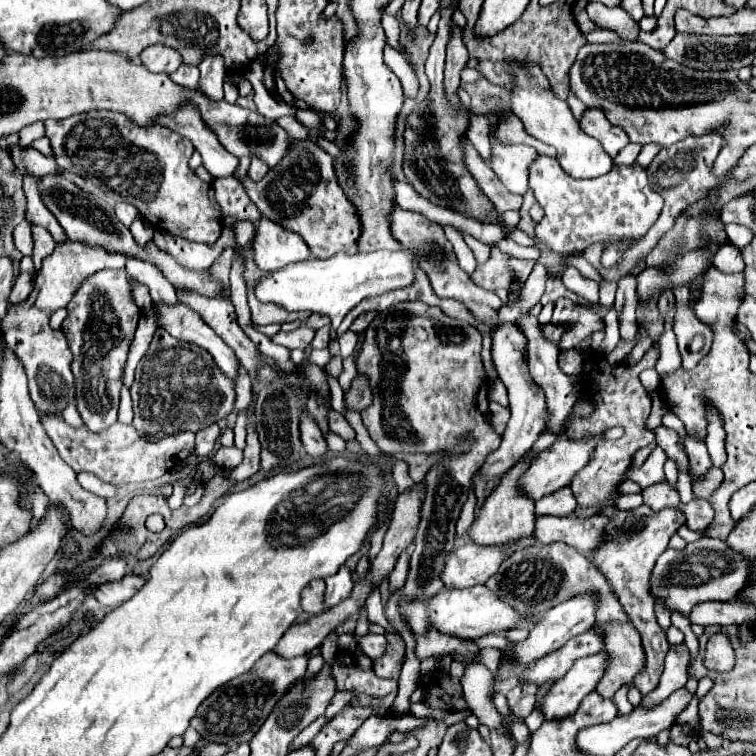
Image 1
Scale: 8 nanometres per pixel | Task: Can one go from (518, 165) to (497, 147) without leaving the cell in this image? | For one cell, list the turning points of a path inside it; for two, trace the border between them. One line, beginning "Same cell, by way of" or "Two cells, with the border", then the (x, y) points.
Same cell, by way of (518, 164)

